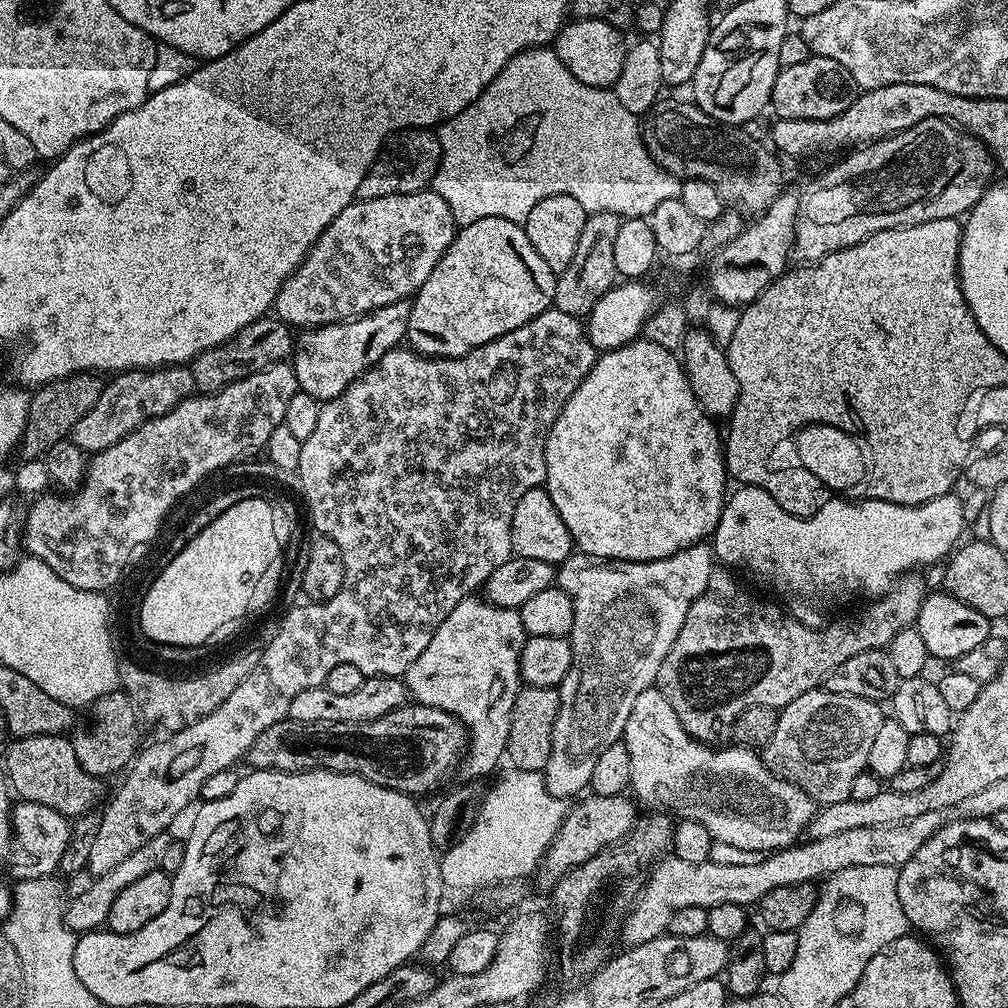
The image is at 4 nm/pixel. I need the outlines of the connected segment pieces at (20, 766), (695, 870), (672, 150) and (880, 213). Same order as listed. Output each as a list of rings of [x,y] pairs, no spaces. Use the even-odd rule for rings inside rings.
[[[67,735],[27,736],[21,740],[13,740],[3,756],[5,768],[3,771],[8,777],[11,791],[15,795],[17,792],[20,800],[50,806],[58,810],[58,814],[69,818],[85,816],[96,808],[94,807],[96,803],[97,805],[101,803],[101,781],[86,774],[86,770],[78,766],[74,746]]]
[[[943,808],[890,826],[862,826],[859,830],[841,830],[838,834],[830,834],[830,838],[808,838],[793,847],[778,848],[754,865],[716,865],[712,860],[695,864],[682,862],[682,858],[671,854],[665,855],[652,864],[642,895],[623,918],[623,943],[631,946],[665,935],[670,918],[685,906],[708,909],[722,902],[756,906],[763,896],[778,886],[820,882],[850,866],[894,866],[899,869],[900,865],[910,862],[910,858],[918,854],[922,842],[930,839],[953,816],[953,809]]]
[[[694,102],[688,104],[672,104],[669,108],[664,108],[660,113],[647,117],[646,123],[642,128],[644,145],[648,147],[648,152],[652,156],[652,161],[660,165],[663,171],[672,176],[680,177],[681,181],[690,178],[698,178],[706,182],[719,194],[720,199],[725,205],[739,210],[741,213],[759,214],[764,212],[778,198],[780,192],[785,191],[784,172],[780,169],[777,153],[775,151],[763,148],[750,133],[744,132],[743,127],[733,126],[731,124],[720,124],[714,118],[710,118]]]
[[[927,116],[922,122],[886,136],[883,140],[857,147],[845,156],[848,157],[838,161],[817,180],[810,181],[800,192],[792,246],[792,256],[800,259],[797,261],[821,260],[882,230],[925,224],[938,218],[963,217],[972,211],[978,198],[982,198],[984,191],[993,183],[992,171],[998,168],[982,141],[957,128],[955,124],[933,116]]]

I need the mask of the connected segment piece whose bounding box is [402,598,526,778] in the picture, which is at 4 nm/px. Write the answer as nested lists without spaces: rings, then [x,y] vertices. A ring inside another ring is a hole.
[[[469,598],[458,602],[458,606],[454,606],[454,610],[450,610],[450,614],[446,614],[444,621],[438,626],[438,630],[430,638],[430,646],[426,646],[426,650],[422,650],[422,654],[418,654],[418,658],[414,658],[414,662],[408,671],[404,673],[402,679],[408,686],[411,699],[417,704],[425,704],[431,708],[438,710],[446,710],[454,718],[458,718],[463,722],[465,730],[468,732],[468,746],[458,765],[458,772],[468,776],[464,778],[474,778],[470,776],[488,776],[496,767],[499,766],[500,760],[506,756],[506,742],[510,734],[510,714],[514,710],[514,698],[520,693],[522,681],[520,679],[520,651],[524,645],[526,633],[522,626],[522,618],[519,611],[515,608],[499,608],[488,603],[483,598]]]

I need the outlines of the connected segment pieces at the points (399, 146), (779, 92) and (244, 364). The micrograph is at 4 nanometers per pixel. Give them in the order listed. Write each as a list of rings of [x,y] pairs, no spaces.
[[[405,128],[389,136],[375,162],[368,167],[357,197],[361,200],[386,198],[390,194],[423,192],[431,185],[440,165],[440,138],[435,131],[426,128]]]
[[[813,54],[798,66],[781,68],[772,87],[770,108],[782,120],[829,120],[851,106],[857,95],[856,83],[846,66],[838,66],[834,58]]]
[[[258,319],[253,324],[245,326],[234,339],[198,354],[190,361],[196,392],[200,394],[221,392],[226,386],[230,386],[230,382],[250,378],[250,374],[258,374],[258,370],[266,370],[266,366],[287,361],[292,355],[293,347],[293,329],[283,320]]]

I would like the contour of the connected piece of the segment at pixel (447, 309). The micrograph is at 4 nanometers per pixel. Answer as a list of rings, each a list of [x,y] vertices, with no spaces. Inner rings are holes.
[[[478,218],[478,222],[470,222],[470,226],[457,231],[454,242],[450,242],[446,254],[442,254],[438,266],[430,270],[430,278],[426,278],[415,296],[411,297],[407,347],[421,356],[433,358],[464,356],[470,350],[502,334],[518,330],[518,326],[530,322],[547,308],[553,307],[556,277],[557,273],[546,266],[546,262],[538,255],[538,250],[530,246],[530,238],[526,238],[521,225],[506,218]]]

